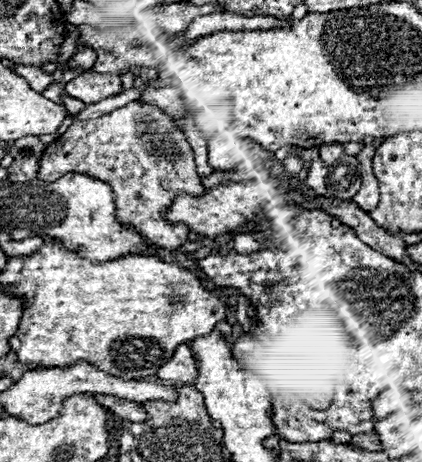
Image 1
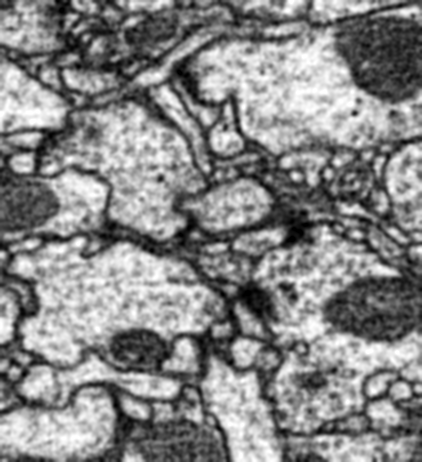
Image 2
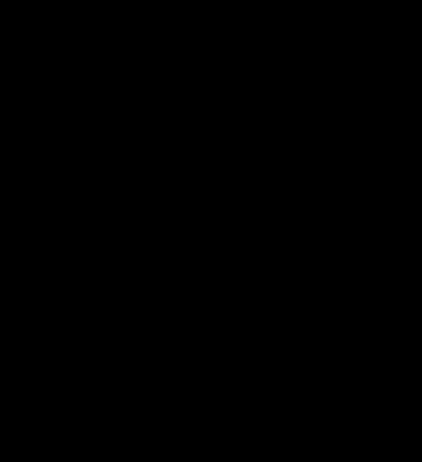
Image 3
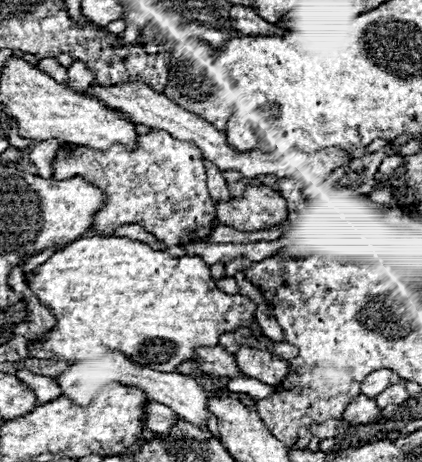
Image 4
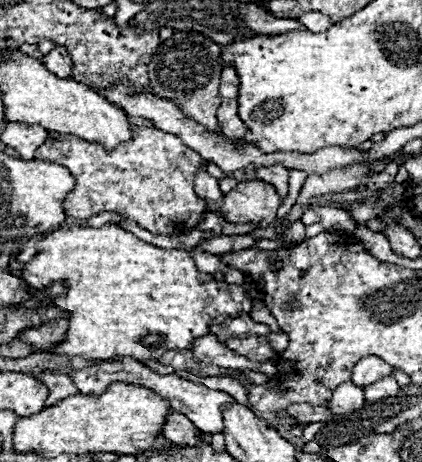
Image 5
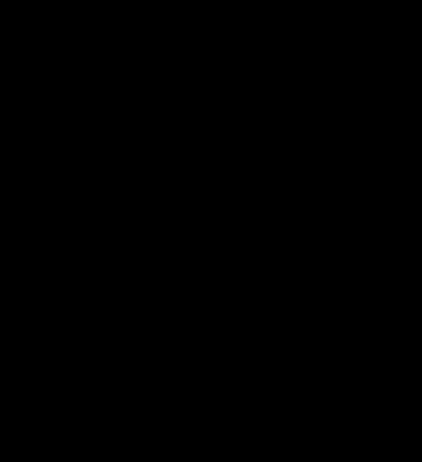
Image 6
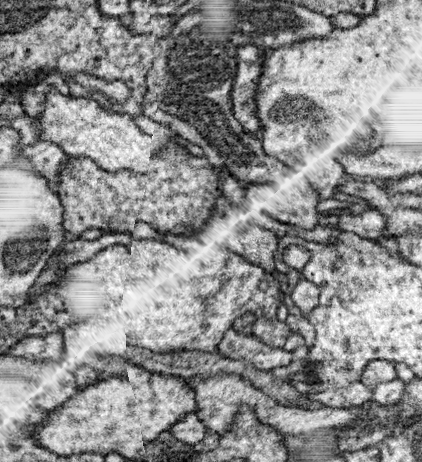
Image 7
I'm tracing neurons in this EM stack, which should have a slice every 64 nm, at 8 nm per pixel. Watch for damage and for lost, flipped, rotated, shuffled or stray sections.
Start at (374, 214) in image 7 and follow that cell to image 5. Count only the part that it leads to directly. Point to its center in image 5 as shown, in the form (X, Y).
(335, 220)

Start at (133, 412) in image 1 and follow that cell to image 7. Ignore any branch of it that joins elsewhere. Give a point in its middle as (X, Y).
(190, 431)

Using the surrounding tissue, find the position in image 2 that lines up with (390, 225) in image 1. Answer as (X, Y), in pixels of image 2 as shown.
(396, 232)

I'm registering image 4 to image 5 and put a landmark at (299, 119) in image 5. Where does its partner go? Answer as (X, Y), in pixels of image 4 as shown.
(303, 120)

